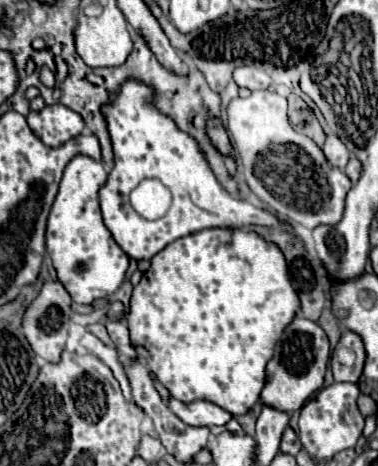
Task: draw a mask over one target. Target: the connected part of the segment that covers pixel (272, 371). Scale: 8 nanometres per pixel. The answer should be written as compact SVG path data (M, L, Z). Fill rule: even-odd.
M295 316L295 320L285 328L279 344L275 346L273 358L267 362L267 380L261 390L261 402L281 412L299 410L323 386L329 356L331 348L323 328L317 322L311 322L303 316Z

